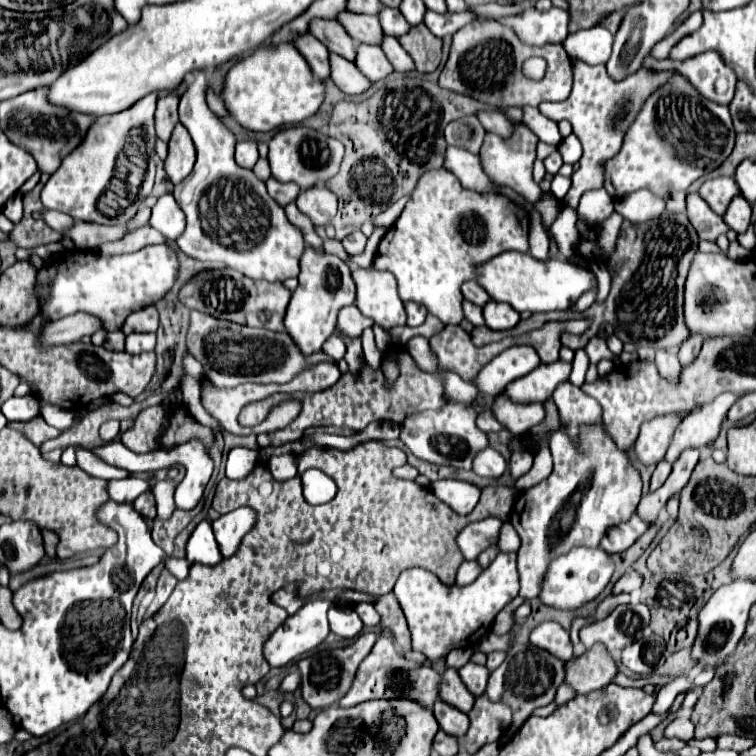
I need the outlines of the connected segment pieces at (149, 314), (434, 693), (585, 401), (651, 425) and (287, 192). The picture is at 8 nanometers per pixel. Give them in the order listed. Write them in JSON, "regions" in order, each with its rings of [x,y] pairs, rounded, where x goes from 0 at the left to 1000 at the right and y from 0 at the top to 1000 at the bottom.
{"regions":[[[[198,403],[198,406],[190,406],[190,409],[177,411],[175,417],[169,417],[169,422],[167,422],[164,430],[161,430],[161,438],[164,438],[167,443],[172,443],[172,440],[206,438],[209,425],[212,425],[209,411],[206,411],[204,403]]],[[[503,840],[497,853],[492,856],[492,861],[487,864],[487,869],[476,877],[463,914],[450,925],[447,933],[450,935],[466,935],[466,933],[487,927],[487,925],[542,922],[542,925],[561,930],[561,935],[571,935],[577,922],[579,922],[579,906],[582,906],[582,893],[569,880],[556,880],[556,877],[534,872],[524,861],[519,845],[511,840]]],[[[743,504],[730,522],[738,544],[741,544],[741,557],[743,562],[751,565],[751,573],[762,581],[765,578],[765,565],[772,560],[791,560],[796,557],[796,538],[770,517],[770,512],[757,509],[754,504]]],[[[886,546],[886,549],[873,549],[873,552],[852,560],[852,565],[847,567],[847,575],[841,581],[841,589],[839,589],[841,607],[849,610],[852,615],[876,610],[899,557],[902,557],[899,549]]],[[[357,234],[354,239],[352,239],[352,247],[354,247],[354,255],[357,255],[357,261],[368,269],[368,271],[381,271],[381,269],[386,269],[389,263],[392,263],[392,258],[397,255],[397,247],[392,245],[392,242],[370,242],[368,237],[362,237],[362,234]]]]}

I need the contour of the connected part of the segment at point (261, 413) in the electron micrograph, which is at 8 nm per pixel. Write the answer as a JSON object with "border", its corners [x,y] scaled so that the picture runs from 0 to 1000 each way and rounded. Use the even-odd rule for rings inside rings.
{"border":[[[529,462],[526,467],[526,480],[529,480],[529,499],[521,504],[521,517],[513,517],[511,512],[511,499],[508,493],[492,491],[487,483],[476,491],[474,499],[468,499],[466,493],[458,493],[447,501],[444,509],[434,512],[431,517],[423,520],[389,520],[389,522],[378,522],[378,520],[362,520],[347,530],[331,533],[328,538],[323,538],[315,549],[315,560],[325,562],[325,565],[336,565],[341,560],[347,560],[357,544],[360,536],[370,533],[373,528],[397,528],[399,530],[399,544],[397,549],[376,567],[362,570],[362,573],[347,573],[341,575],[341,586],[344,591],[349,589],[373,589],[378,583],[386,581],[397,581],[402,575],[402,567],[407,565],[418,565],[418,562],[442,562],[442,565],[463,565],[466,570],[479,570],[489,557],[495,554],[513,554],[521,560],[532,560],[534,552],[540,546],[553,546],[558,541],[582,541],[587,536],[587,512],[585,504],[569,493],[561,493],[550,485],[550,480],[545,478],[545,472]]]}

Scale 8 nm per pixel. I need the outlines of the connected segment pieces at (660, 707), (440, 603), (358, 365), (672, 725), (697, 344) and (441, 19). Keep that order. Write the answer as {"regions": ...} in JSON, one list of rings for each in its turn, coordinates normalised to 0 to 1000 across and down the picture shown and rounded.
{"regions":[[[[903,894],[886,901],[886,903],[881,903],[881,906],[876,906],[876,909],[868,914],[868,930],[862,933],[862,940],[860,940],[860,943],[865,943],[865,946],[881,943],[884,935],[889,933],[889,927],[894,925],[894,919],[897,919],[899,914],[907,915],[917,910],[917,902],[914,899],[906,899]]],[[[659,731],[632,766],[614,776],[587,774],[571,755],[558,750],[534,753],[521,774],[524,792],[537,813],[544,837],[545,861],[556,861],[566,877],[590,869],[603,856],[630,856],[648,837],[653,816],[685,787],[685,782],[683,731]]],[[[447,433],[442,435],[442,440],[444,440],[450,448],[455,448],[458,459],[460,459],[460,464],[458,464],[458,470],[455,470],[458,480],[460,480],[460,488],[463,488],[463,491],[468,491],[468,493],[474,493],[474,491],[484,483],[481,470],[479,470],[479,456],[476,456],[474,446],[463,446],[463,448],[460,448],[460,443],[455,443]]],[[[894,948],[878,964],[878,975],[894,975],[894,978],[902,978],[902,980],[913,980],[918,975],[915,954],[910,948]]],[[[915,443],[910,451],[902,454],[902,459],[899,459],[899,464],[897,464],[897,475],[899,475],[899,483],[902,483],[902,485],[913,483],[915,475],[921,475],[921,470],[923,470],[923,464],[926,464],[926,459],[929,459],[929,451],[931,451],[931,448],[929,448],[926,443]]],[[[563,15],[561,20],[561,33],[577,46],[577,49],[587,49],[587,46],[601,46],[614,30],[624,28],[627,20],[614,15],[614,17],[577,17],[577,15]]]]}

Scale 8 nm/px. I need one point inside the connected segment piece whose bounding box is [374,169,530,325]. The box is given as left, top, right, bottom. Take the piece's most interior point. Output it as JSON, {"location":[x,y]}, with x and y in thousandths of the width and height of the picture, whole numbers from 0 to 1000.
{"location":[587,304]}

